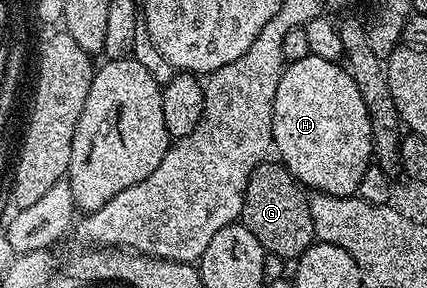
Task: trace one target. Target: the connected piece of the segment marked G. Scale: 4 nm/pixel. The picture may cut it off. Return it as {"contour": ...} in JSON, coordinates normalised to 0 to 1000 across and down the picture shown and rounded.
{"contour":[[[644,556],[621,559],[593,583],[583,611],[569,698],[567,778],[583,792],[583,806],[593,806],[593,819],[602,819],[602,833],[611,833],[623,878],[646,882],[665,903],[698,903],[740,837],[721,684],[721,663],[693,632],[670,576]]]}

